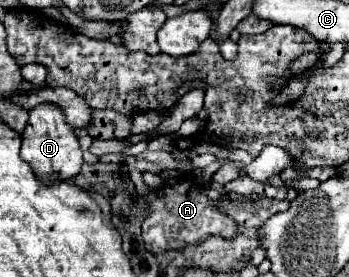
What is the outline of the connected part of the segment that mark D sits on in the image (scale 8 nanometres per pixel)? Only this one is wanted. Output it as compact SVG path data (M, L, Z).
M48 103L31 109L29 123L23 131L21 157L33 167L35 175L39 179L43 179L45 183L59 181L59 179L71 179L79 173L79 169L83 165L81 147L79 147L79 139L75 135L75 127L69 127L69 123L65 123L65 111Z

